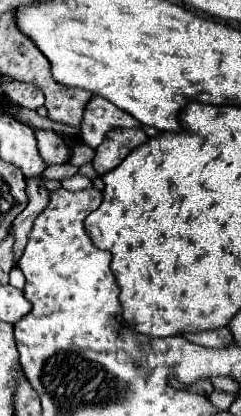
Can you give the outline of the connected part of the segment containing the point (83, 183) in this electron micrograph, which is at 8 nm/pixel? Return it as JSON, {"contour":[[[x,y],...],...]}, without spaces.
{"contour":[[[77,173],[75,177],[71,177],[71,179],[65,179],[61,185],[63,185],[67,191],[83,191],[83,189],[91,189],[91,187],[93,187],[93,183],[91,183],[87,177],[81,177],[79,173]]]}

